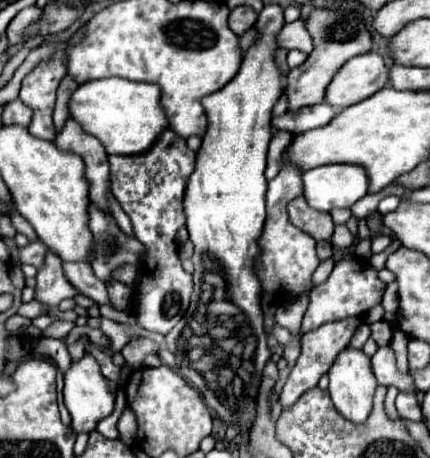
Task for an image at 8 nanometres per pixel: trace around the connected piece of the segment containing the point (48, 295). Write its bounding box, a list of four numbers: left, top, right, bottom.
[35,251,75,311]

